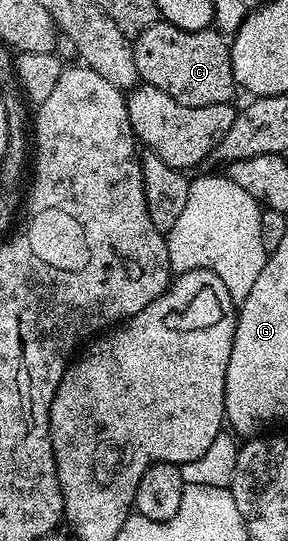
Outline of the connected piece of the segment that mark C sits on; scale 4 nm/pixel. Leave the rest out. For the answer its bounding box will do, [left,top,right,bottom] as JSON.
[133,21,238,107]

